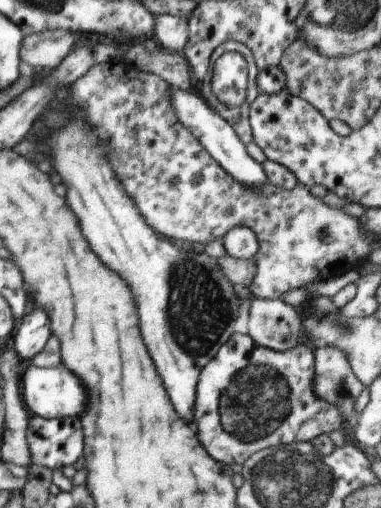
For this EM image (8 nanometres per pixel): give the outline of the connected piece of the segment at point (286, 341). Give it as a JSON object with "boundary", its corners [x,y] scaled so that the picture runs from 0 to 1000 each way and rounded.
{"boundary":[[[669,589],[656,600],[651,659],[667,675],[748,693],[795,673],[780,606],[732,589]]]}

